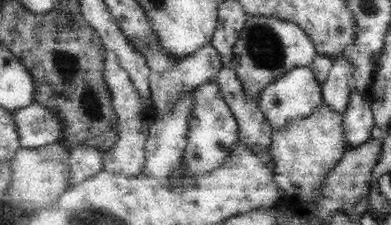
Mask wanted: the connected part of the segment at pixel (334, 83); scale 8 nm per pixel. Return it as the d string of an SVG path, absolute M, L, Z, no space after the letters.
M337 56L321 87L321 105L333 113L345 113L349 84L352 84L351 68L345 60Z

